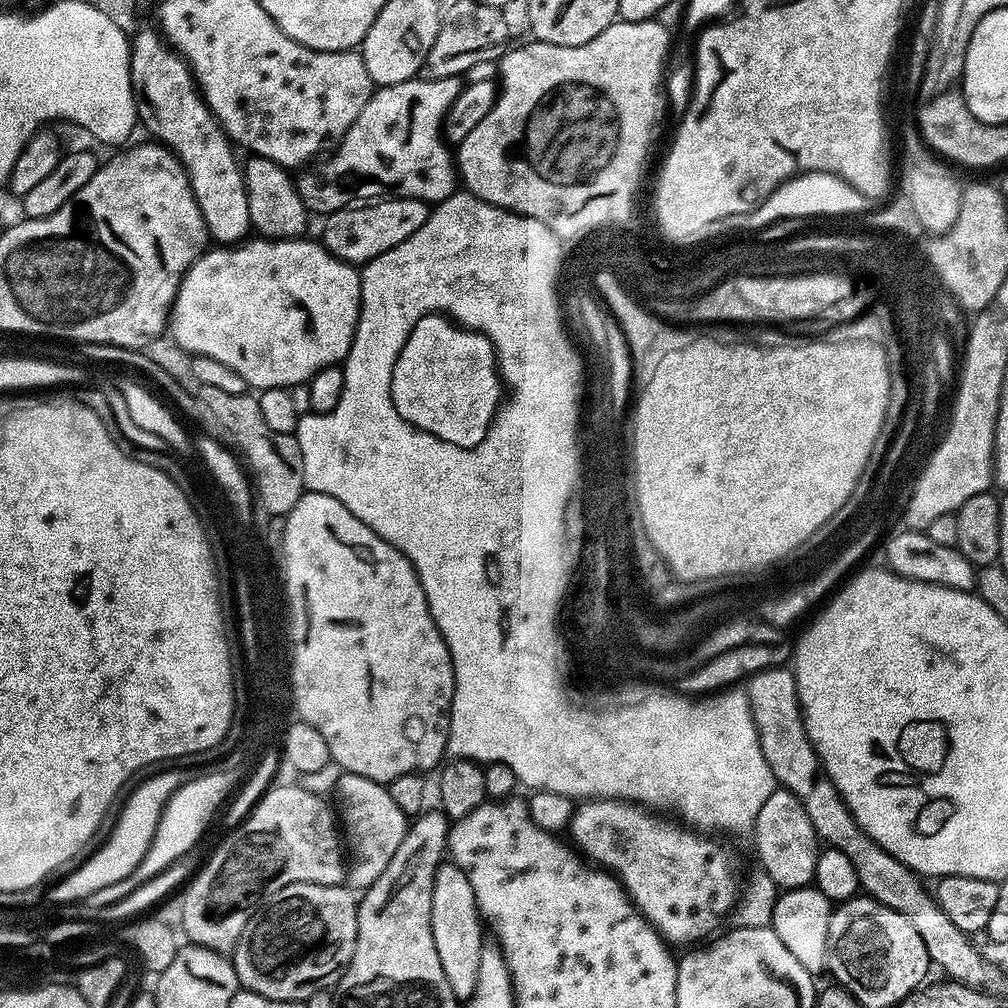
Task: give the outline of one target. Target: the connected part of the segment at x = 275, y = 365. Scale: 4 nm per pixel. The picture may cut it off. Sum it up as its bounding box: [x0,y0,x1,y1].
[167,238,360,390]

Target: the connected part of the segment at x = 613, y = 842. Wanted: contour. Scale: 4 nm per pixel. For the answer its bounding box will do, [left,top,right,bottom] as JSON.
[570,800,742,946]

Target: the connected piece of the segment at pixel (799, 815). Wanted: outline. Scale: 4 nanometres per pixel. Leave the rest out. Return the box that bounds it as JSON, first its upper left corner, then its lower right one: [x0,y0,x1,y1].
[755,787,822,889]

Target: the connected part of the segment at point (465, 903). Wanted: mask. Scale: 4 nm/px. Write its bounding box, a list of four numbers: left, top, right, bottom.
[430,862,486,1002]

